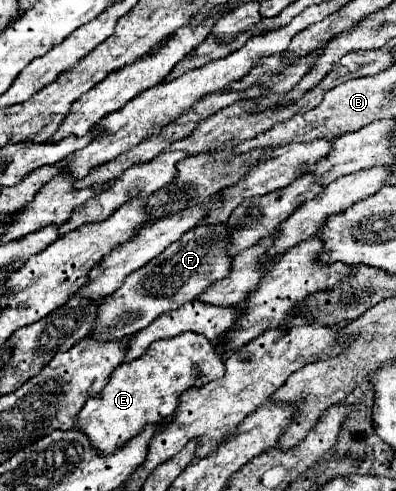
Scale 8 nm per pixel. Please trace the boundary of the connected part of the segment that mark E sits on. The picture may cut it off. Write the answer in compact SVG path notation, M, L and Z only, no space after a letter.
M186 331L172 339L154 341L140 359L122 363L112 371L108 385L86 401L78 413L76 425L88 435L98 451L112 453L132 439L134 433L140 433L144 425L162 423L172 417L184 391L220 379L222 375L224 363L218 349L200 333Z

